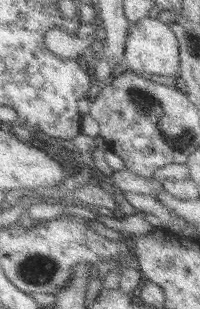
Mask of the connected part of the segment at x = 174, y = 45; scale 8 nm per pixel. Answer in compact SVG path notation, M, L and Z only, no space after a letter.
M150 16L141 19L138 23L131 24L124 64L124 69L136 72L141 76L149 73L152 75L169 75L180 79L183 56L179 35L170 24Z

